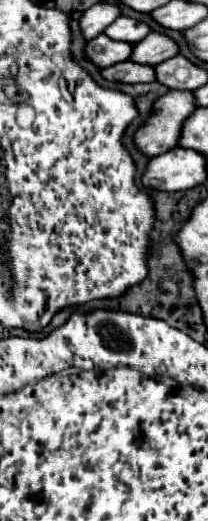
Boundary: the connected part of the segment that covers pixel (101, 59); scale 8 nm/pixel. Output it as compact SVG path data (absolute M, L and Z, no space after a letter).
M105 33L97 35L95 39L89 41L87 45L87 59L93 61L99 67L111 67L115 63L127 61L131 57L133 45L131 43L121 43L121 41L113 41L109 37L105 37Z

